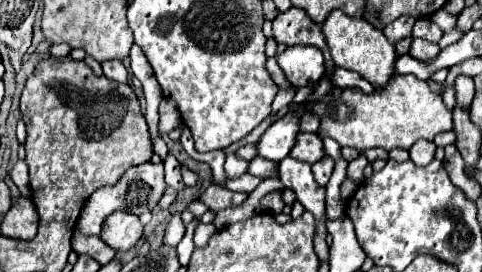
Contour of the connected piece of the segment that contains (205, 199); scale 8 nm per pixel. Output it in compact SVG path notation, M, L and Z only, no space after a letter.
M212 184L202 196L200 196L200 202L208 206L208 210L212 210L214 214L224 210L224 208L230 208L230 206L236 206L241 204L248 194L241 192L233 192L222 188L222 186L216 186Z

